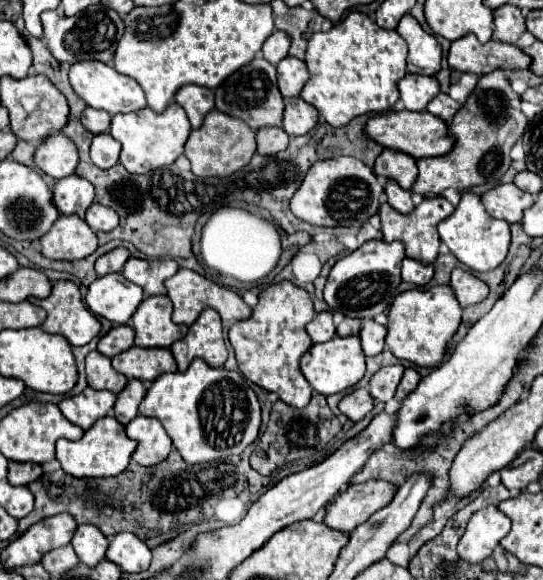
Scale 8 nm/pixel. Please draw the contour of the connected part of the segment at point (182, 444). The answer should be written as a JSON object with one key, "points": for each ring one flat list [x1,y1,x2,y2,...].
{"points":[[195,358,187,372,159,376,139,406,141,416,159,418,185,462,201,464,241,454,259,434,261,408,249,382,239,372,211,368]]}

